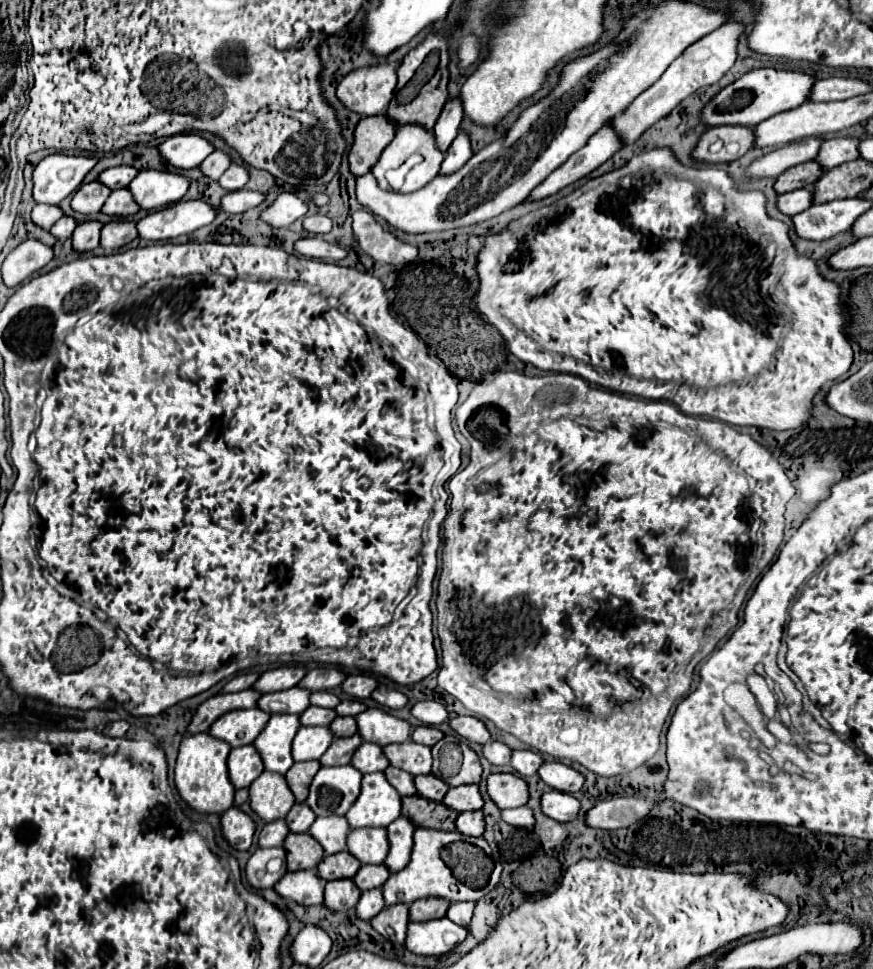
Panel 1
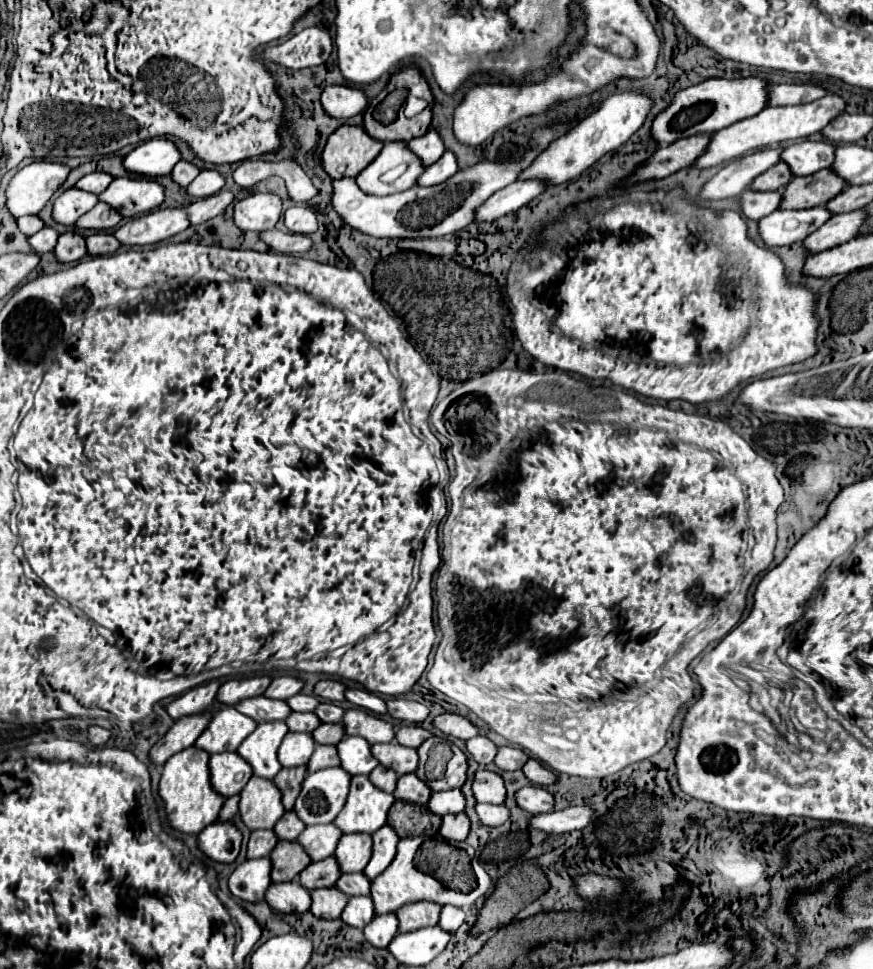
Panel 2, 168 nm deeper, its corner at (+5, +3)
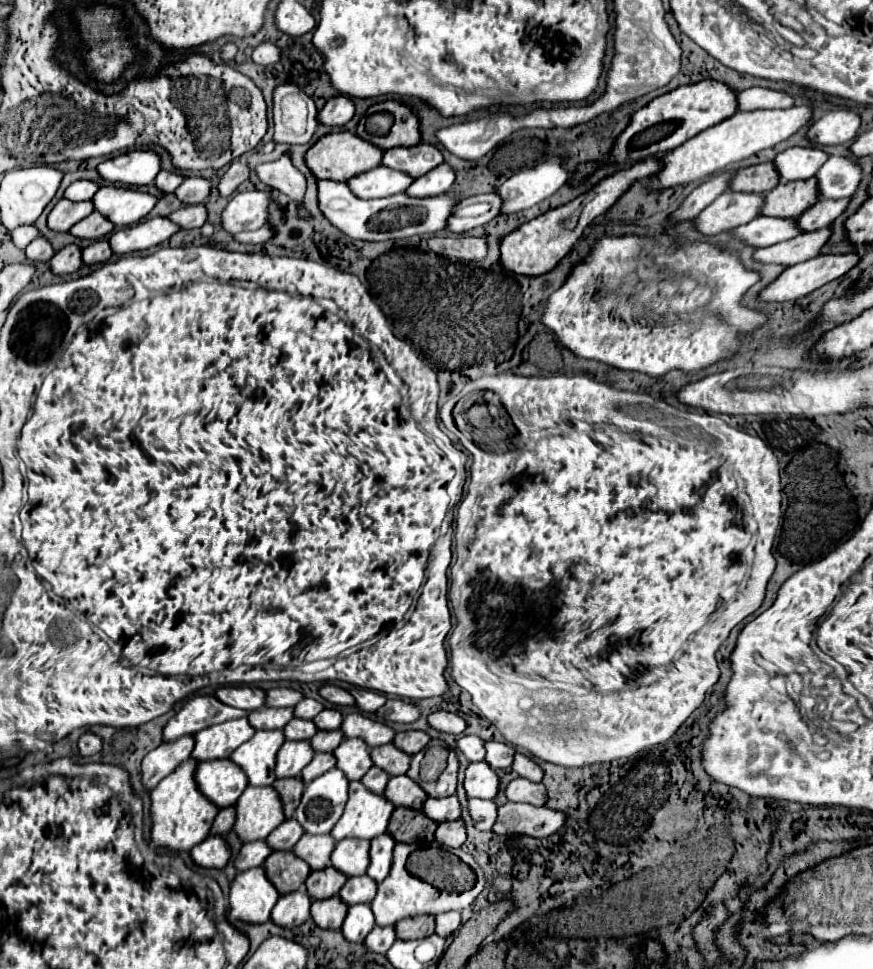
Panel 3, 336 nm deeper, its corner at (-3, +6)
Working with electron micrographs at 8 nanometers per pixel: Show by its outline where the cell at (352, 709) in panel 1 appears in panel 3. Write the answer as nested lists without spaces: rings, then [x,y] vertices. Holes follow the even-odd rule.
[[[324,709],[324,711],[320,711],[312,721],[314,721],[314,725],[316,725],[320,731],[334,731],[334,729],[340,727],[342,715],[340,715],[340,711],[336,711],[336,709]]]

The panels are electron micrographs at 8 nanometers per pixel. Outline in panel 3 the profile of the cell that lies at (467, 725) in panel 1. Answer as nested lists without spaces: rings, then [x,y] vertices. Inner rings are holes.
[[[436,711],[428,717],[428,725],[436,731],[442,731],[442,733],[454,733],[454,735],[460,735],[464,729],[466,729],[466,721],[454,713],[448,713],[448,711]]]

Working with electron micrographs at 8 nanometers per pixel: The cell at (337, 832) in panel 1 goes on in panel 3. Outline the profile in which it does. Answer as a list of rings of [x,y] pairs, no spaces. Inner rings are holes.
[[[304,835],[294,845],[294,855],[298,855],[302,861],[310,865],[312,871],[326,869],[330,865],[330,853],[334,849],[334,839],[330,835]]]

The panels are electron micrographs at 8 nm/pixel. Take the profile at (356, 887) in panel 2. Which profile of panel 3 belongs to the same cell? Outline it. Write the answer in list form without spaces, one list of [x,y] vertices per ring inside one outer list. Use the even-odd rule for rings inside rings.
[[[368,875],[350,877],[338,895],[348,907],[358,905],[358,903],[370,903],[376,895],[376,883]]]

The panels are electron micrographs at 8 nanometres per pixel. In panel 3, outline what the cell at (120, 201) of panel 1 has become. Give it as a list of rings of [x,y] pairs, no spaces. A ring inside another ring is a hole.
[[[96,211],[90,213],[86,219],[78,221],[70,229],[70,233],[80,239],[102,239],[102,237],[110,235],[112,231],[114,231],[114,225],[108,219],[104,219],[102,215],[96,215]]]

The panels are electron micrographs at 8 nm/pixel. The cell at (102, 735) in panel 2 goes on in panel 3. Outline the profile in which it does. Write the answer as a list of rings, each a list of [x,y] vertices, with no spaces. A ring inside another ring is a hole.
[[[84,733],[78,741],[78,753],[80,757],[90,757],[96,755],[102,749],[102,739],[94,733]]]

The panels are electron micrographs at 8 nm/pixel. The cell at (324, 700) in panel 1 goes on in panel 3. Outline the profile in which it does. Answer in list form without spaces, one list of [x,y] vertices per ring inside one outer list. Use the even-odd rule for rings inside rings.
[[[302,699],[294,707],[294,717],[298,717],[298,719],[314,719],[322,709],[324,709],[322,703],[318,703],[314,699]]]

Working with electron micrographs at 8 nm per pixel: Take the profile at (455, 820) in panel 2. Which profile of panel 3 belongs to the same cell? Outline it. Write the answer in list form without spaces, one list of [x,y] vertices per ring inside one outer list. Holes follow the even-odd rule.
[[[452,821],[452,823],[442,823],[442,825],[438,825],[434,839],[438,841],[438,845],[440,845],[442,849],[448,849],[448,851],[458,849],[458,847],[466,841],[464,823],[462,823],[462,821]]]

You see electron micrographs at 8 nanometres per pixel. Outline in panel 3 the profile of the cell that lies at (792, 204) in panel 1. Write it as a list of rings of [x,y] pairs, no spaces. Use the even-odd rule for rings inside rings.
[[[726,191],[714,199],[698,217],[694,217],[694,227],[702,235],[712,237],[750,223],[750,219],[758,217],[758,207],[762,207],[762,195]]]

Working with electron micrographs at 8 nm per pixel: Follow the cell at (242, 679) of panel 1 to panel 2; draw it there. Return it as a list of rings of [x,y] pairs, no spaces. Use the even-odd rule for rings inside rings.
[[[212,680],[212,682],[206,682],[202,686],[196,686],[192,690],[188,690],[186,694],[182,694],[180,698],[176,698],[174,702],[170,702],[168,706],[168,714],[178,720],[182,716],[190,716],[190,714],[200,714],[208,708],[214,706],[216,702],[216,694],[218,694],[218,688],[222,686],[220,680]]]

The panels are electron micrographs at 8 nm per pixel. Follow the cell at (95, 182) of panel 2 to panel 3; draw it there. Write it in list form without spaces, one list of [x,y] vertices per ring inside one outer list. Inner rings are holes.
[[[76,181],[72,183],[66,191],[64,191],[64,199],[70,201],[88,201],[94,197],[94,193],[98,191],[98,185],[92,181]]]

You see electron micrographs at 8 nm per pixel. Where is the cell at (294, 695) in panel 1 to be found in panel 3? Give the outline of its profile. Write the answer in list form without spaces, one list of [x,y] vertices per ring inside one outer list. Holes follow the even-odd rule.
[[[260,707],[254,713],[248,715],[248,721],[254,729],[284,729],[284,725],[294,717],[294,709],[270,709],[270,707]]]

